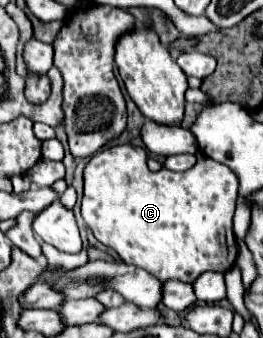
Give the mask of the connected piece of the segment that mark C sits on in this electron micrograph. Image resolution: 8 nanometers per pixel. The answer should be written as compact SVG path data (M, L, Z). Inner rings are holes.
M121 144L121 146L111 146L105 148L101 152L97 152L89 164L85 166L85 194L83 194L83 204L81 204L81 214L85 224L89 226L89 230L93 232L93 236L105 244L107 248L115 250L119 254L119 258L125 264L133 264L139 268L145 268L147 272L151 272L153 276L157 276L161 282L167 280L183 280L183 282L195 282L203 272L207 270L215 270L215 272L227 272L235 266L237 260L237 242L235 242L235 234L233 234L233 212L235 212L235 198L237 198L237 176L225 168L223 164L217 164L215 160L209 160L205 154L197 154L197 164L193 166L193 170L189 172L171 172L167 168L161 168L159 172L151 172L147 168L147 152L139 146L131 146L131 144Z

